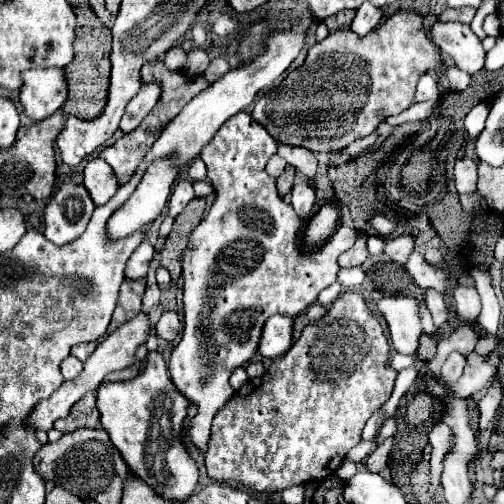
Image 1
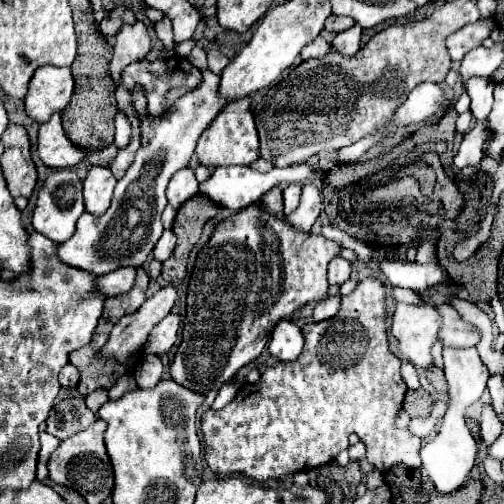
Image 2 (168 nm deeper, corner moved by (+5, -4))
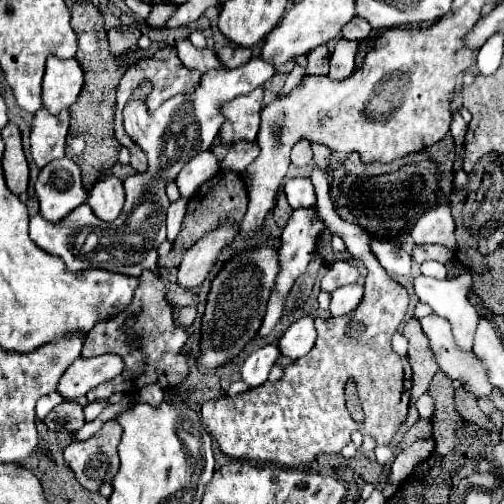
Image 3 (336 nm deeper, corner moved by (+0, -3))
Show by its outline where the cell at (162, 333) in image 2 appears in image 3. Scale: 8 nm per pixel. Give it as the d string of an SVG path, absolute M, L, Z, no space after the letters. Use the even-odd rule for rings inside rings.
M189 305L189 307L183 307L183 309L179 311L177 323L183 325L183 327L189 327L189 325L195 321L195 317L197 317L197 309L195 309L193 305Z

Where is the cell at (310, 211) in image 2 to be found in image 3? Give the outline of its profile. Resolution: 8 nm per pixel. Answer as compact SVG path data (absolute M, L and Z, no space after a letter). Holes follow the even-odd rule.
M295 209L291 219L287 221L285 229L283 229L283 235L281 235L281 247L279 247L279 273L277 273L277 279L275 279L275 285L273 285L273 291L271 291L271 297L269 297L269 309L265 311L265 319L261 323L261 331L257 331L257 339L263 339L267 337L275 323L279 321L283 309L285 309L285 303L287 303L287 297L297 281L299 275L305 273L311 257L313 257L313 251L315 251L315 241L317 241L317 235L323 227L321 221L313 219L315 211L313 209Z

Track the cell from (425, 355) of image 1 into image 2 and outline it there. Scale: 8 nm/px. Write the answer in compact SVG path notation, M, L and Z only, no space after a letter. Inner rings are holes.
M432 366L426 370L426 378L432 382L432 386L441 394L448 394L448 385L443 370Z

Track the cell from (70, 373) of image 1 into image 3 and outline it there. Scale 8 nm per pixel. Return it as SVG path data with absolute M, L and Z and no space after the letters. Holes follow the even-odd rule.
M105 353L101 357L91 357L91 359L79 357L67 367L63 377L59 379L57 393L67 401L75 401L79 397L85 397L87 391L91 391L93 387L113 379L121 371L123 371L123 361L113 353L111 355Z

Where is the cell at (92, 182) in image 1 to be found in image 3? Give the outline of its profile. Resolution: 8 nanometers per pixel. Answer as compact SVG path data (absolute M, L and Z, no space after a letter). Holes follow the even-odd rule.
M105 175L89 191L87 203L99 219L103 219L103 221L117 219L117 215L121 213L123 203L125 203L123 183L115 175Z

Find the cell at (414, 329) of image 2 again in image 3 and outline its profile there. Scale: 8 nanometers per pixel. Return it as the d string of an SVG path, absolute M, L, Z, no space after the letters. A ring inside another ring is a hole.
M431 313L421 319L421 327L429 337L431 351L439 363L439 367L451 377L459 379L473 395L489 397L493 393L493 385L489 383L489 373L485 363L473 351L457 349L451 333L451 325L445 317Z

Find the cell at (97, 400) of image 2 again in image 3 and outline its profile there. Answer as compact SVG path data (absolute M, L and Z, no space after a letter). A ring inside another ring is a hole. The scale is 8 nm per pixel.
M97 401L97 403L87 403L85 405L85 421L93 421L109 403L107 401Z

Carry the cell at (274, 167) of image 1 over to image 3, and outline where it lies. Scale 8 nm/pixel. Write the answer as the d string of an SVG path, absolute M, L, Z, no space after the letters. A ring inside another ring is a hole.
M237 141L231 145L229 153L225 155L225 159L221 161L221 169L229 169L229 171L237 171L243 173L245 167L255 161L259 155L259 147L255 143L245 143L245 141Z

